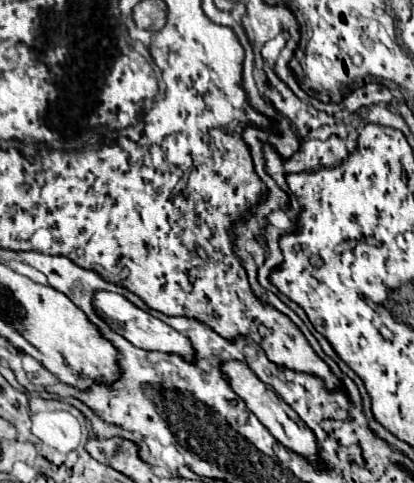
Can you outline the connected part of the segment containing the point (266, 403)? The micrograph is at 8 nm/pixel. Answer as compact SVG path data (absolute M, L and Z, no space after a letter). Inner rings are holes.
M230 359L230 361L224 361L220 365L222 369L222 375L224 379L230 383L230 387L236 391L236 395L246 403L246 407L260 419L260 423L284 445L284 447L290 447L294 453L298 455L306 455L310 461L316 461L316 453L318 453L318 447L316 447L316 439L312 435L312 431L306 427L306 423L302 423L302 419L296 415L296 411L286 405L276 393L272 387L268 387L266 383L262 383L258 379L258 375L254 375L254 371L250 367L246 367L246 363L242 361L236 361L236 359Z

